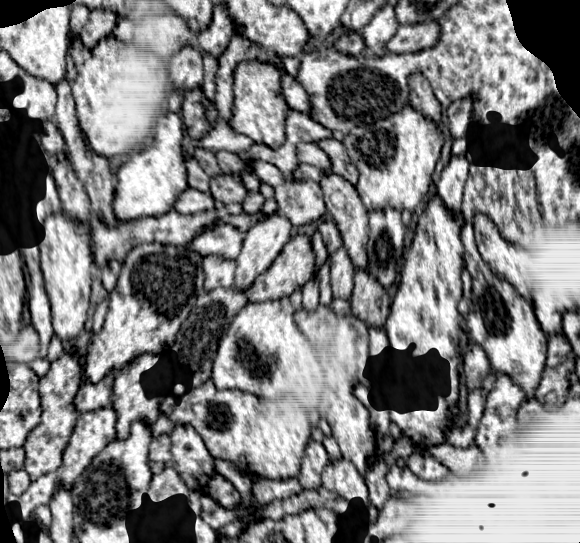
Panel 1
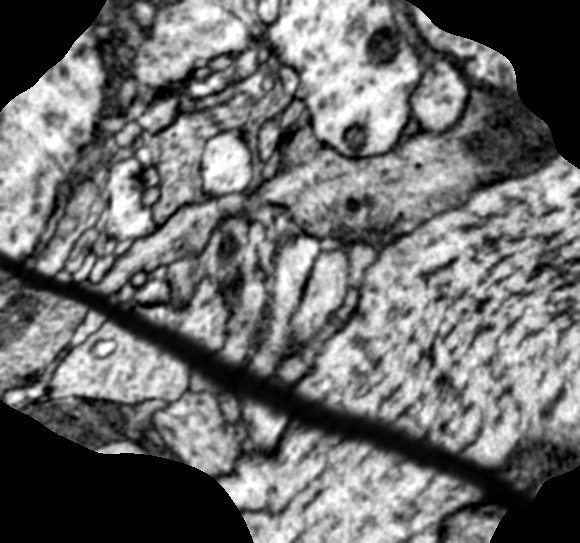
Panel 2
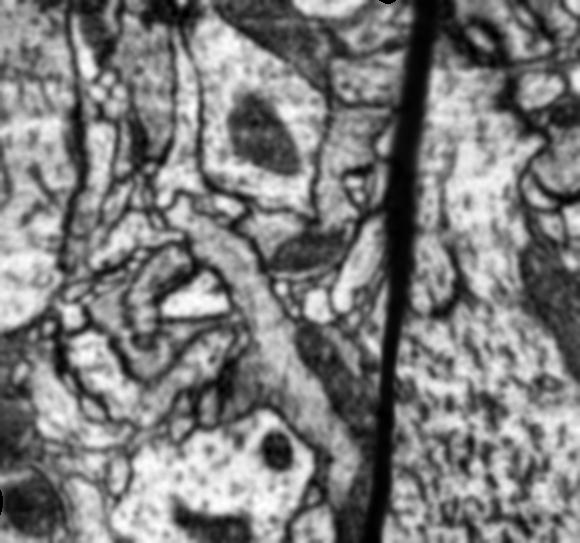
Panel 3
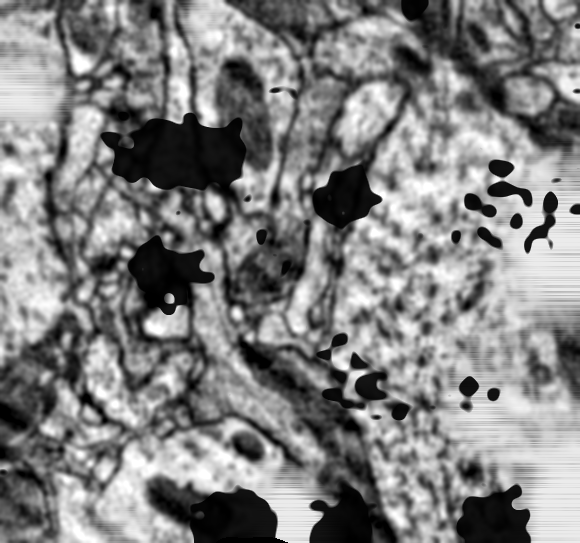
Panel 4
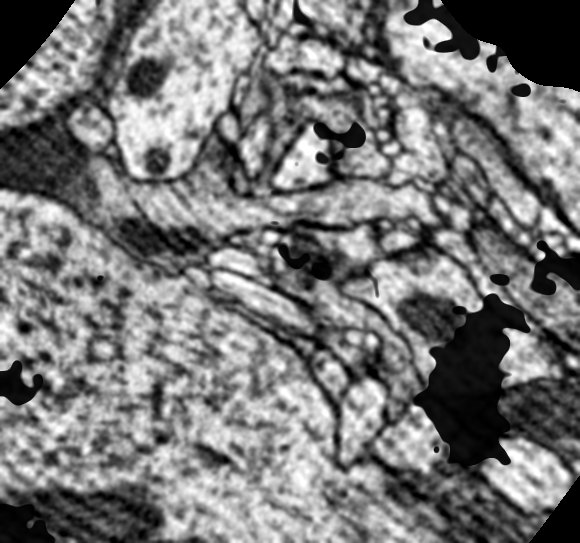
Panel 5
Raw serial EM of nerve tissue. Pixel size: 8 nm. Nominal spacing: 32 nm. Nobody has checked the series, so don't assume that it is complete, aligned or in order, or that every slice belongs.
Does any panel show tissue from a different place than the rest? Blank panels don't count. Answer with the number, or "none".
1

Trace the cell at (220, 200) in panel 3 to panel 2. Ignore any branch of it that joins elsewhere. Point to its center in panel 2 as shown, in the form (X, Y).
(151, 291)

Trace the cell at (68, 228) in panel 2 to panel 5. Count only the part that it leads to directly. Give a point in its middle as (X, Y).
(509, 185)

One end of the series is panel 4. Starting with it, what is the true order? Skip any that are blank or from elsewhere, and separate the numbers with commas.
4, 3, 5, 2

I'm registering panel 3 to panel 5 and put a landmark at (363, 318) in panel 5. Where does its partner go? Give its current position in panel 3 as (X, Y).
(335, 199)

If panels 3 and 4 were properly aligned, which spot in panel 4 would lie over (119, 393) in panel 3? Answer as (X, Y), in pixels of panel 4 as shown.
(115, 402)

